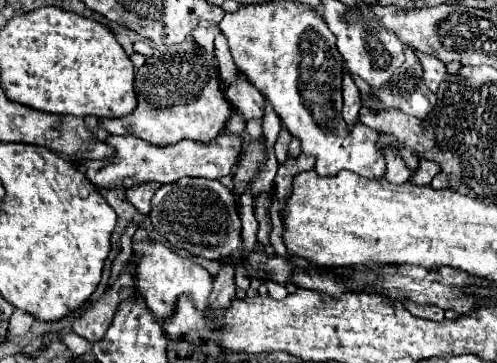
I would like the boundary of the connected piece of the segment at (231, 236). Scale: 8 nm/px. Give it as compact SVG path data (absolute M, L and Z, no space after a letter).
M180 179L170 185L162 185L152 199L150 221L154 229L166 237L178 255L202 257L202 259L232 259L238 265L242 255L240 217L234 207L234 195L216 179Z

